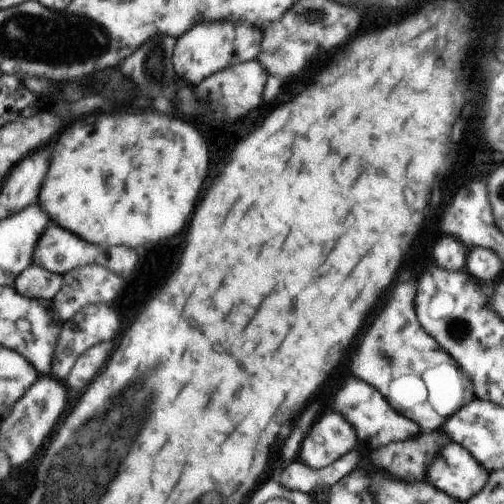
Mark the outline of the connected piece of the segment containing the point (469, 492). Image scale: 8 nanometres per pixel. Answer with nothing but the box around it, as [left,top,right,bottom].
[426,442,488,502]

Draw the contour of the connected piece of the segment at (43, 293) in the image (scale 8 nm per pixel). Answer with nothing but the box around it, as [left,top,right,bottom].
[14,264,65,300]

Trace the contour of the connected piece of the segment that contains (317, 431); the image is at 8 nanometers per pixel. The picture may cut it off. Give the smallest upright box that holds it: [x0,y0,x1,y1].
[298,414,360,470]

